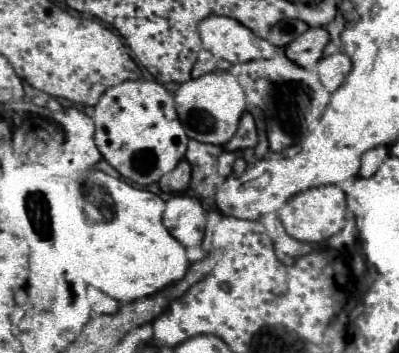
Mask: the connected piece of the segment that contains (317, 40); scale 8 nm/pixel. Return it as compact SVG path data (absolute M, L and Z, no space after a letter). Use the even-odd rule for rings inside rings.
M308 28L304 34L294 38L284 48L286 58L296 62L302 68L310 68L320 60L322 50L328 44L328 40L330 40L330 36L328 36L328 32L324 28Z

